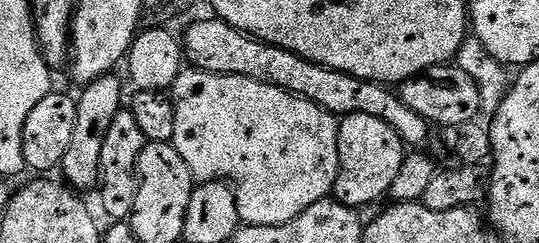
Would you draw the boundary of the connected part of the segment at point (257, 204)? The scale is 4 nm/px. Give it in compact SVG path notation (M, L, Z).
M199 66L184 67L169 89L174 115L173 143L177 154L181 154L181 158L185 158L185 166L189 166L191 175L195 177L196 181L229 182L236 196L240 221L244 225L252 224L253 226L281 226L285 222L293 222L293 218L305 214L305 210L309 210L309 206L328 199L334 193L339 173L339 120L332 112L326 112L321 106L300 96L295 96L292 92L281 90L277 86L265 86L261 82L253 82L253 78L229 76L214 70L202 72L203 70Z

